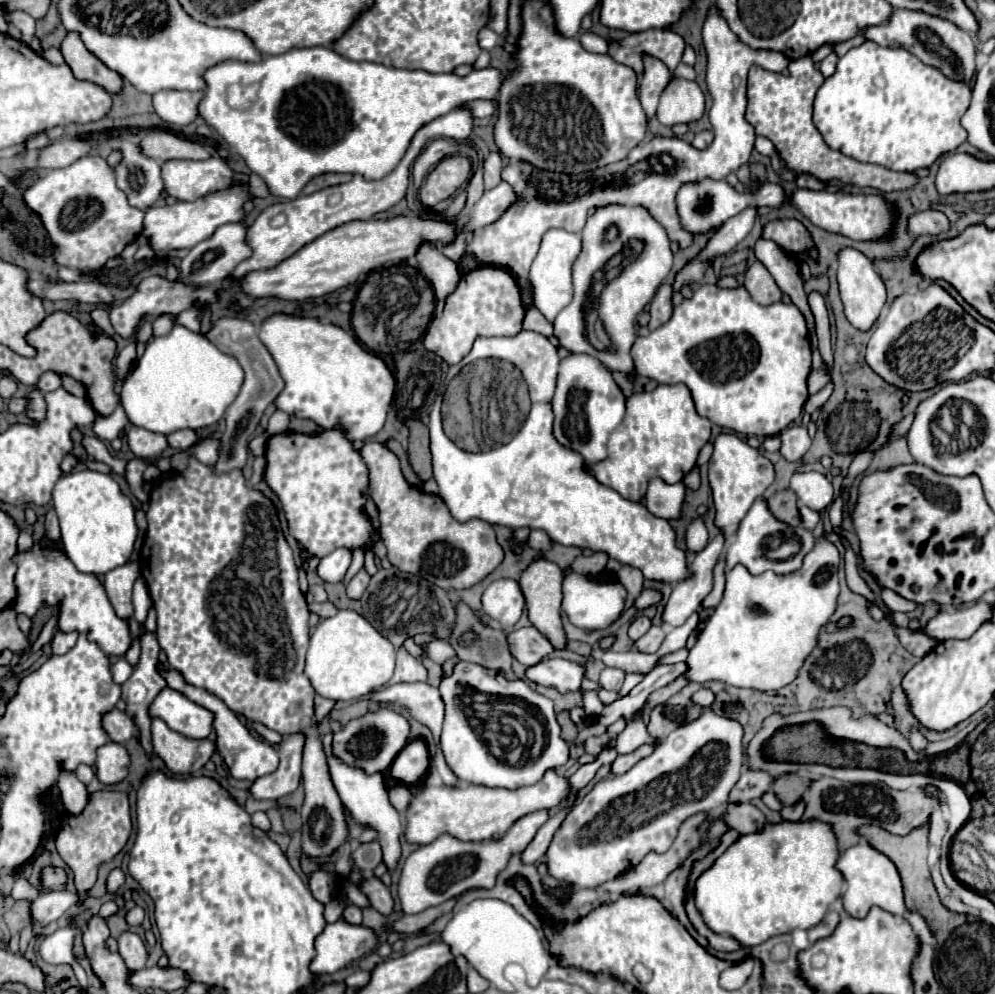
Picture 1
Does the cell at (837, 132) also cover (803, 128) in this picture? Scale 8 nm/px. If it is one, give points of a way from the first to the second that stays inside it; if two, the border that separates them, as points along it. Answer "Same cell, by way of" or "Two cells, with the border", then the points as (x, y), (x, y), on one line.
Two cells, with the border (826, 78), (815, 95), (812, 112), (813, 123), (823, 136), (823, 141), (831, 149), (840, 151), (843, 155), (851, 157), (851, 159), (881, 166)

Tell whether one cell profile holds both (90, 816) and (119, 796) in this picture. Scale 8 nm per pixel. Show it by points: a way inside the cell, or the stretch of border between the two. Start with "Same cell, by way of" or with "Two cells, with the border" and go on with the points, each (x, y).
Same cell, by way of (95, 820)

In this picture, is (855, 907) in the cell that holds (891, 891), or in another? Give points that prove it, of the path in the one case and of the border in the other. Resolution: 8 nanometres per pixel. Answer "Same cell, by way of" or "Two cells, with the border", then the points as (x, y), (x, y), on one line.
Same cell, by way of (872, 891)

